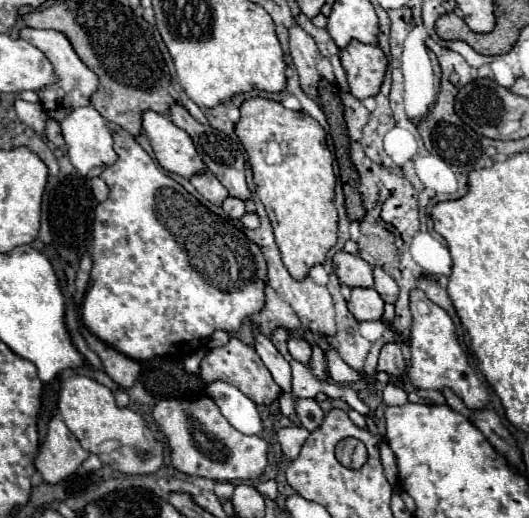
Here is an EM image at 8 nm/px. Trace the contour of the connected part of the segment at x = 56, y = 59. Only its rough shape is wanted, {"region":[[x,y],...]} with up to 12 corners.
{"region":[[24,27],[20,37],[54,67],[38,95],[50,119],[90,105],[98,77],[58,31]]}

